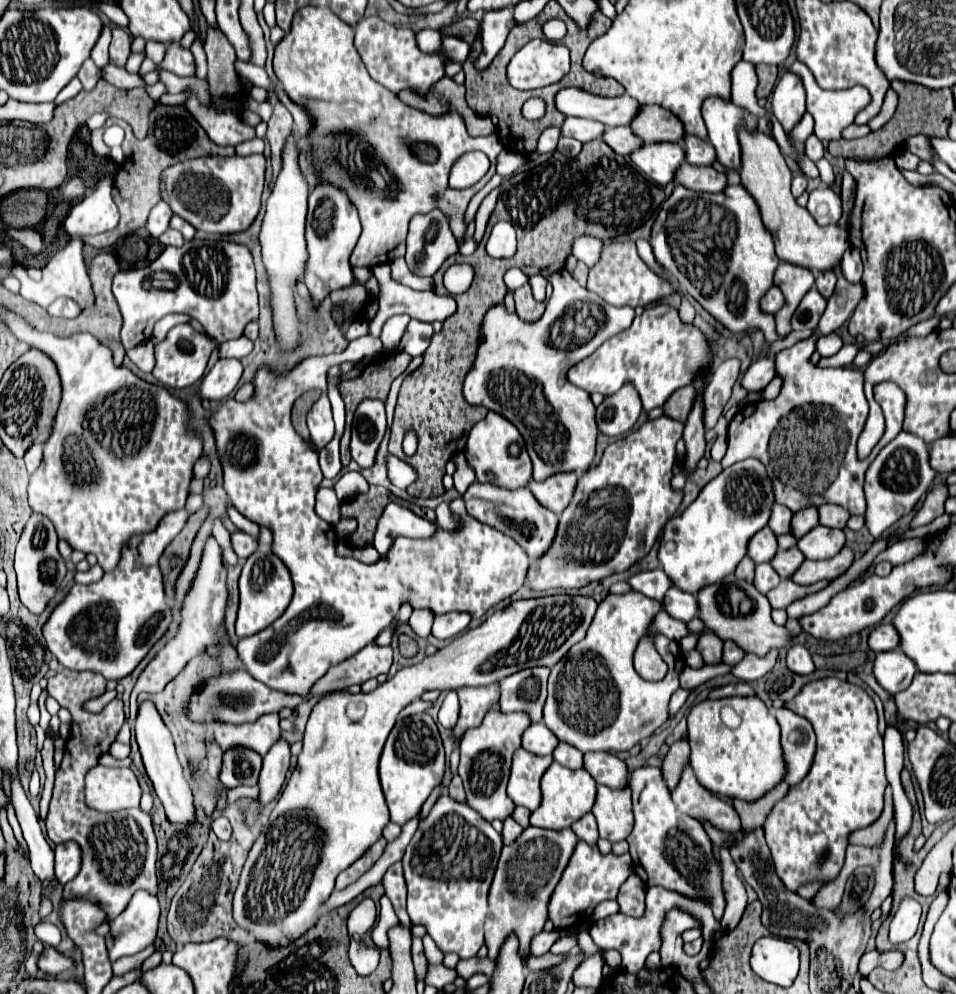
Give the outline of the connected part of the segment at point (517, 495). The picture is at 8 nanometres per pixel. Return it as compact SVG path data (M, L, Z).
M474 482L466 494L462 496L466 502L466 512L476 518L482 524L494 526L502 530L504 534L518 538L520 536L520 546L526 550L530 560L542 558L546 550L550 548L550 542L554 542L554 532L558 530L558 516L550 510L546 510L532 494L528 488L520 490L502 490L492 484L480 484Z

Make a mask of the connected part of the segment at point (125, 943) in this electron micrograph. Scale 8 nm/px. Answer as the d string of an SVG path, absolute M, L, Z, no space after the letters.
M138 890L128 908L110 922L110 932L104 936L108 958L114 962L122 956L132 956L148 948L156 940L160 906L156 896Z

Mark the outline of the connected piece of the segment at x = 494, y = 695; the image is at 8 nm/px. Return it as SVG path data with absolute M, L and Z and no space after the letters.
M498 684L480 688L460 688L458 698L460 698L460 718L454 728L456 738L460 738L468 728L478 726L488 708L498 702Z

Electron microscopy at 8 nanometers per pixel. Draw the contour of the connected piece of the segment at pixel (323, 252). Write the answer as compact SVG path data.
M320 182L308 198L308 220L306 220L306 242L308 242L308 268L306 268L306 286L312 294L312 304L322 302L328 292L350 286L352 266L350 266L350 254L360 234L360 218L356 206L346 198L344 190L338 190L338 186L330 186L328 182Z

